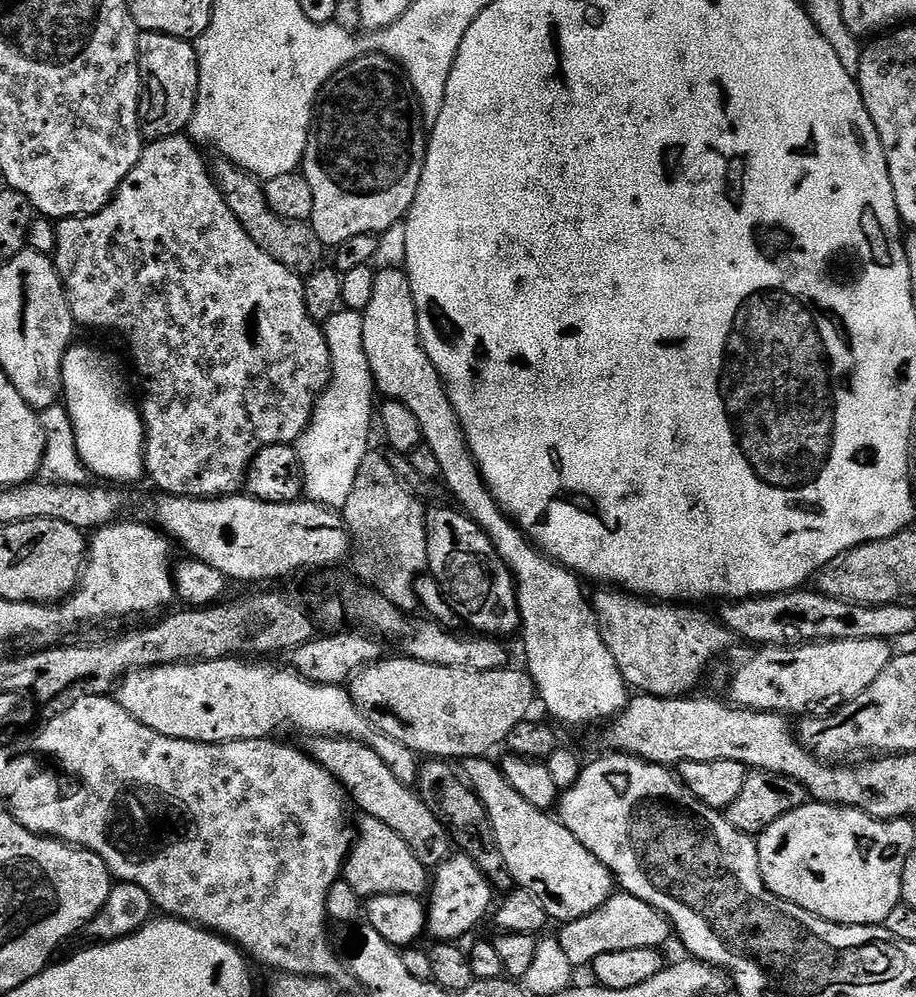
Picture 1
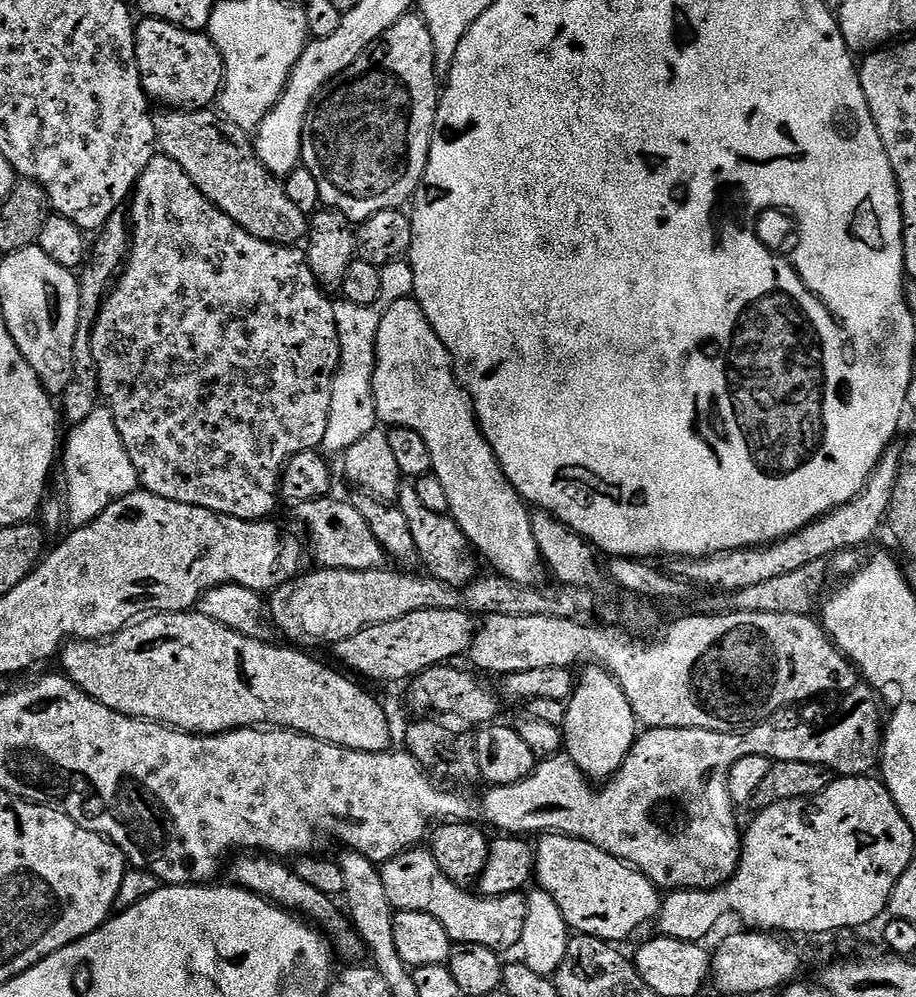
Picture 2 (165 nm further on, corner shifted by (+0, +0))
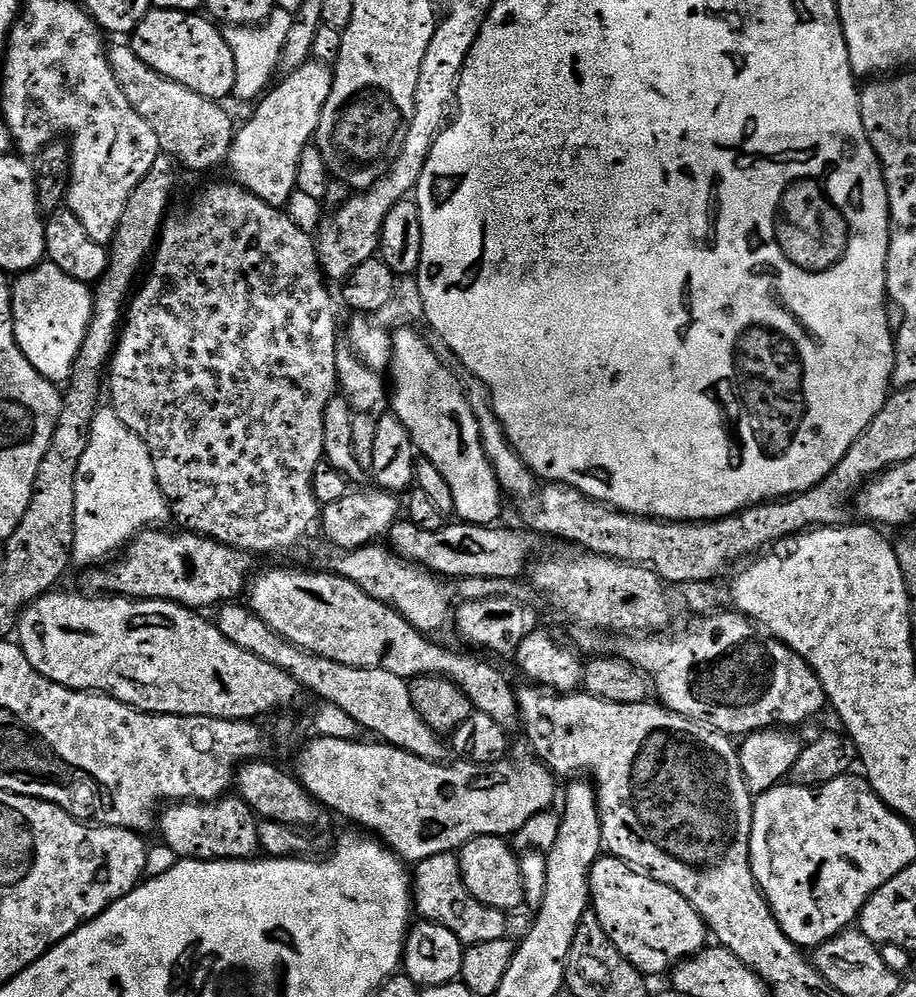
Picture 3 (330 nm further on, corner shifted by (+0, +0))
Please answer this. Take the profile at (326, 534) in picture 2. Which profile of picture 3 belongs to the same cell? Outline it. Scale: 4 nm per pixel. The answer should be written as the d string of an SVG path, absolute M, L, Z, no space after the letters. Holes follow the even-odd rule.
M401 519L392 526L390 547L403 560L419 564L421 568L427 568L441 578L473 576L519 581L520 575L529 571L534 555L532 556L533 537L527 531L515 532L512 528L486 524L455 523L445 523L442 530L422 530L422 526L414 526L411 520Z

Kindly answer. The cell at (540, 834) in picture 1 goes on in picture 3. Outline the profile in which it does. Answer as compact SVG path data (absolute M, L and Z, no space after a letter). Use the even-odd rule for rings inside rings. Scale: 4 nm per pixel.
M611 854L601 855L592 868L590 908L596 913L596 920L602 930L606 930L606 938L610 938L622 955L648 978L660 976L663 972L664 975L671 973L680 961L704 951L710 940L704 919L697 914L694 906L690 906L690 902L686 902L686 898L682 898L682 894L678 894L678 890L652 879Z

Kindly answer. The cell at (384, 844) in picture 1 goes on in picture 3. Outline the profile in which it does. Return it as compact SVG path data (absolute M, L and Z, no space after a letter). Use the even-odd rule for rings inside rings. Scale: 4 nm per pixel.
M456 852L434 854L430 858L419 861L415 868L411 873L412 898L415 915L421 921L446 926L465 946L478 942L503 940L509 935L509 917L490 906L482 906L482 902L478 902L478 898L474 898L470 890L466 890L462 882L460 857Z

